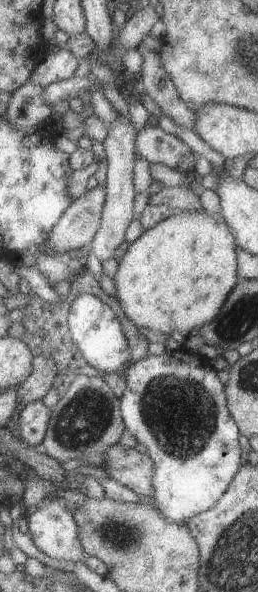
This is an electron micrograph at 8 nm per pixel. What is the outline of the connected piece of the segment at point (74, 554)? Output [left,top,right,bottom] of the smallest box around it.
[26,497,85,564]

